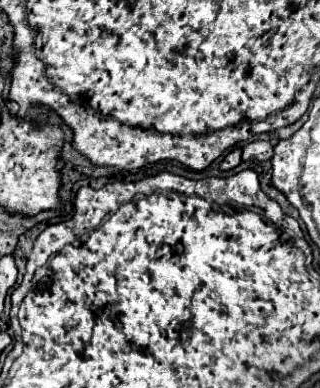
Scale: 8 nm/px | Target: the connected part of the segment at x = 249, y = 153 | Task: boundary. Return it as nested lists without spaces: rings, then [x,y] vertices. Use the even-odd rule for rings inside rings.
[[[253,141],[243,147],[243,161],[269,161],[273,157],[273,147],[267,141]]]

